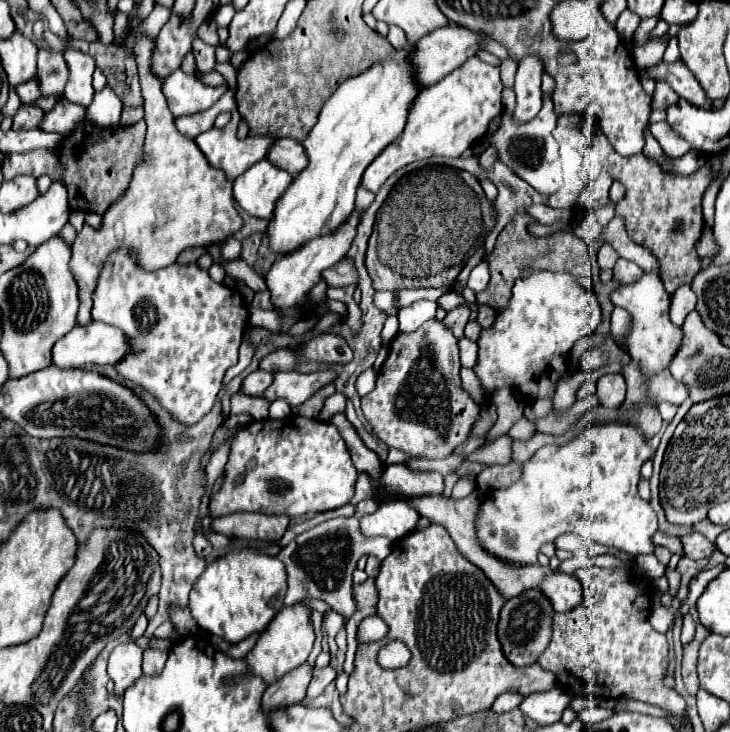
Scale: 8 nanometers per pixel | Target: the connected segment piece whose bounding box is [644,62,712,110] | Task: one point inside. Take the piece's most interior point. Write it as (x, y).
(676, 75)

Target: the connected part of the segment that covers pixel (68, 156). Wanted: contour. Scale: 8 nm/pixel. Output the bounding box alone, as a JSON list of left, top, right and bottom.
[2,120,146,214]

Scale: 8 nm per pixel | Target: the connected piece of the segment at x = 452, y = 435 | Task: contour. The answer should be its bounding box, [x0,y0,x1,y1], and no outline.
[362,320,480,458]

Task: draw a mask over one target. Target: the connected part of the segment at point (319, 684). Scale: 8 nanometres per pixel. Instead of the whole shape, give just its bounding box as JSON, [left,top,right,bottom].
[304,664,336,704]

